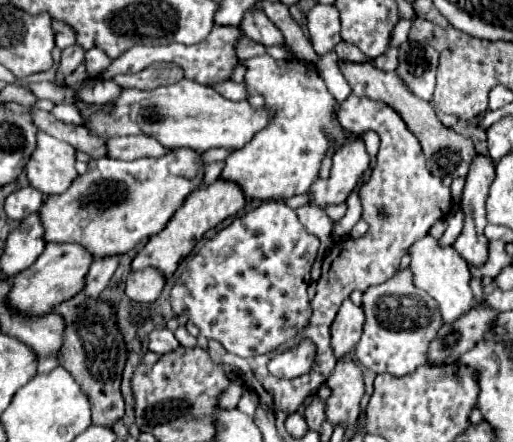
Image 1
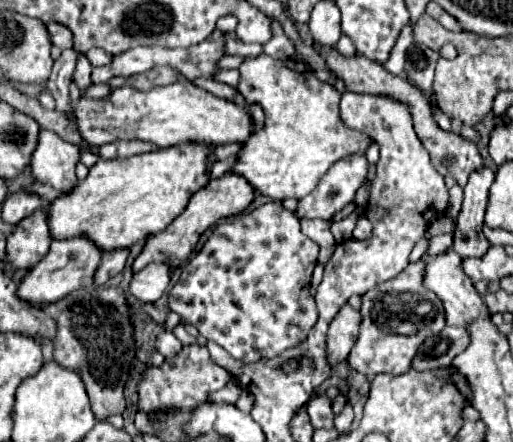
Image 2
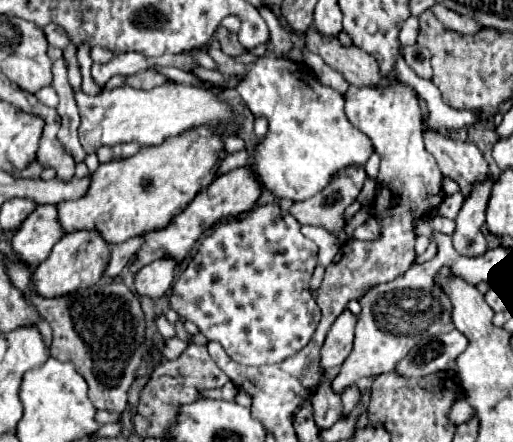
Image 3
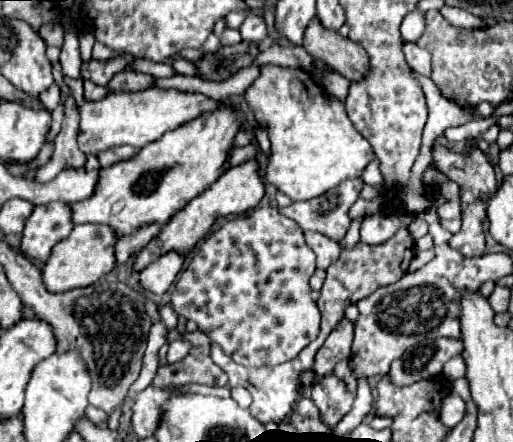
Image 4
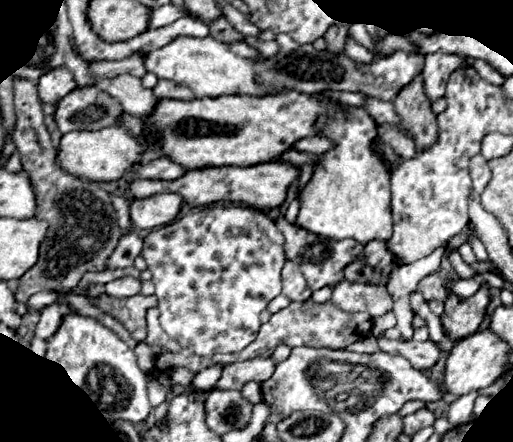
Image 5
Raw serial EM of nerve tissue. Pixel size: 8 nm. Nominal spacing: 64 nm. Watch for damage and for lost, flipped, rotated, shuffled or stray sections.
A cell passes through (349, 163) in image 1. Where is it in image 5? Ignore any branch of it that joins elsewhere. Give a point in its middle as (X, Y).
(322, 262)

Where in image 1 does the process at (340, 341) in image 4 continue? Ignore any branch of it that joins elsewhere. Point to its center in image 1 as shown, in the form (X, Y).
(346, 330)

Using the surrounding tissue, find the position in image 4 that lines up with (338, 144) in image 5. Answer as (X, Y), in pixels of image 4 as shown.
(282, 112)

